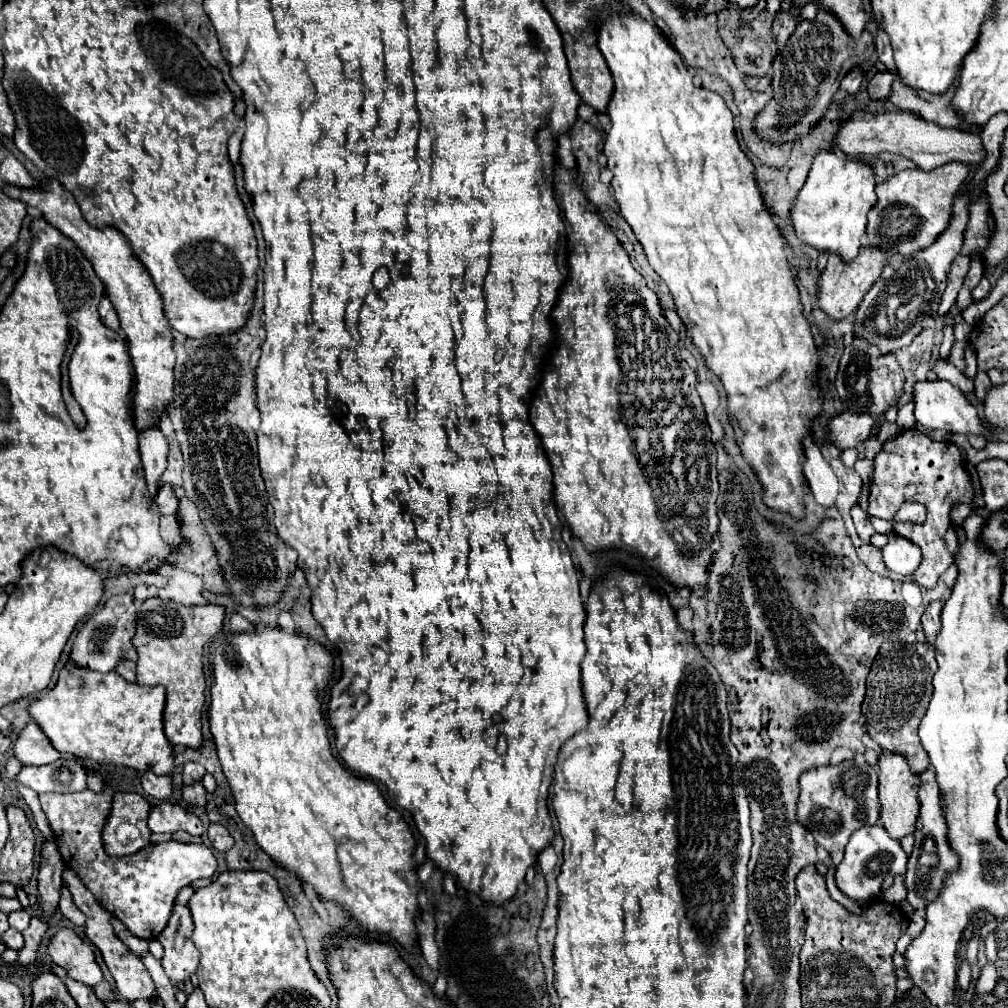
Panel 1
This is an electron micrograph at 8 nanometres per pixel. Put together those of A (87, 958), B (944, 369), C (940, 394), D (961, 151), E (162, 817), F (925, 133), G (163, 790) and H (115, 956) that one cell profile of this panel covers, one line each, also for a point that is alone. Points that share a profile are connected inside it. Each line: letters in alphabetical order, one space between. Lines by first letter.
A
B
C
D F
E
G
H

